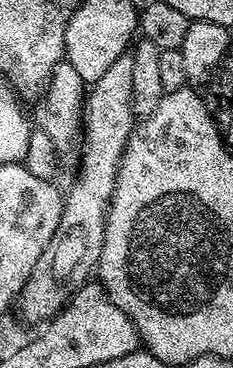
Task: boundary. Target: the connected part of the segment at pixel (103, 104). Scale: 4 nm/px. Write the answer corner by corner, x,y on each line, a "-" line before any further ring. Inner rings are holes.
130,55
114,59
114,63
102,74
102,79
91,82
87,90
82,110
84,154
80,157
80,174
76,177
76,186
65,194
58,227
46,250
34,263
18,299
18,310
23,319
30,323
40,325
55,317
99,266
105,219
116,186
120,156
124,154
126,143
138,120
132,112
133,95
134,59

